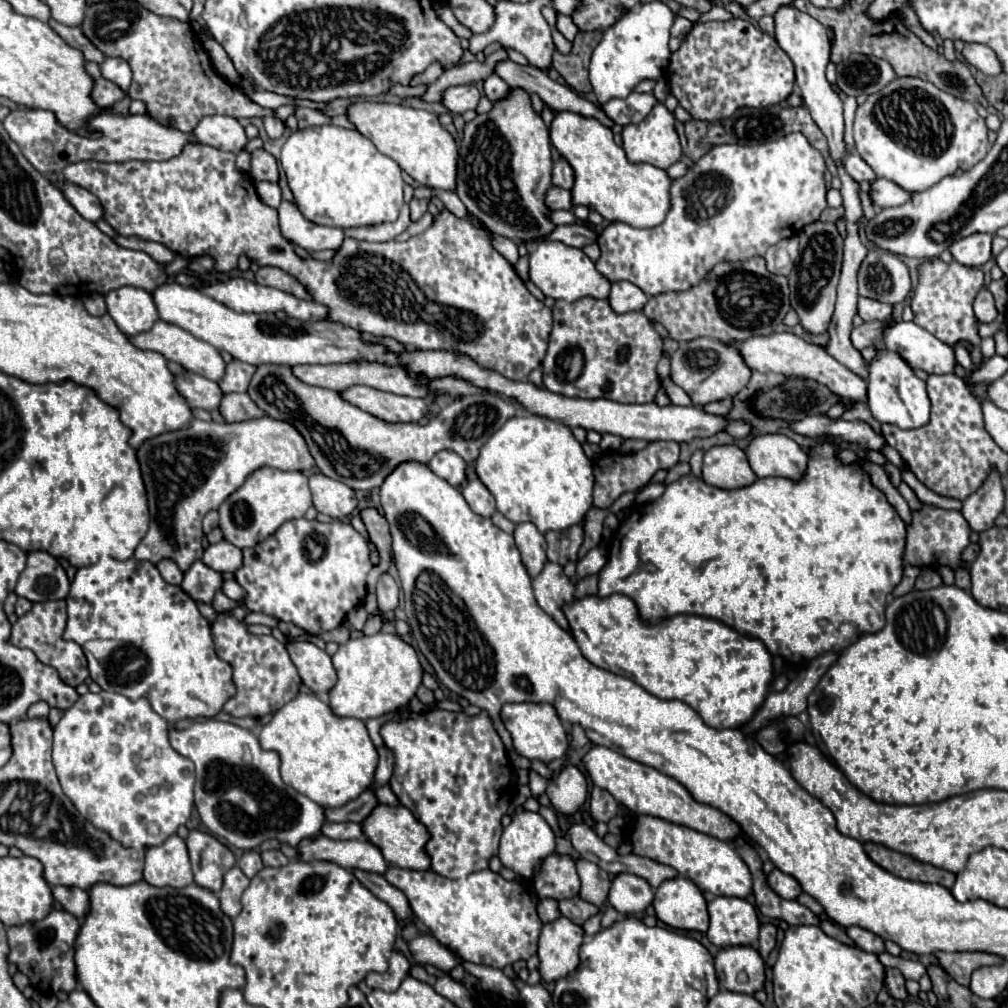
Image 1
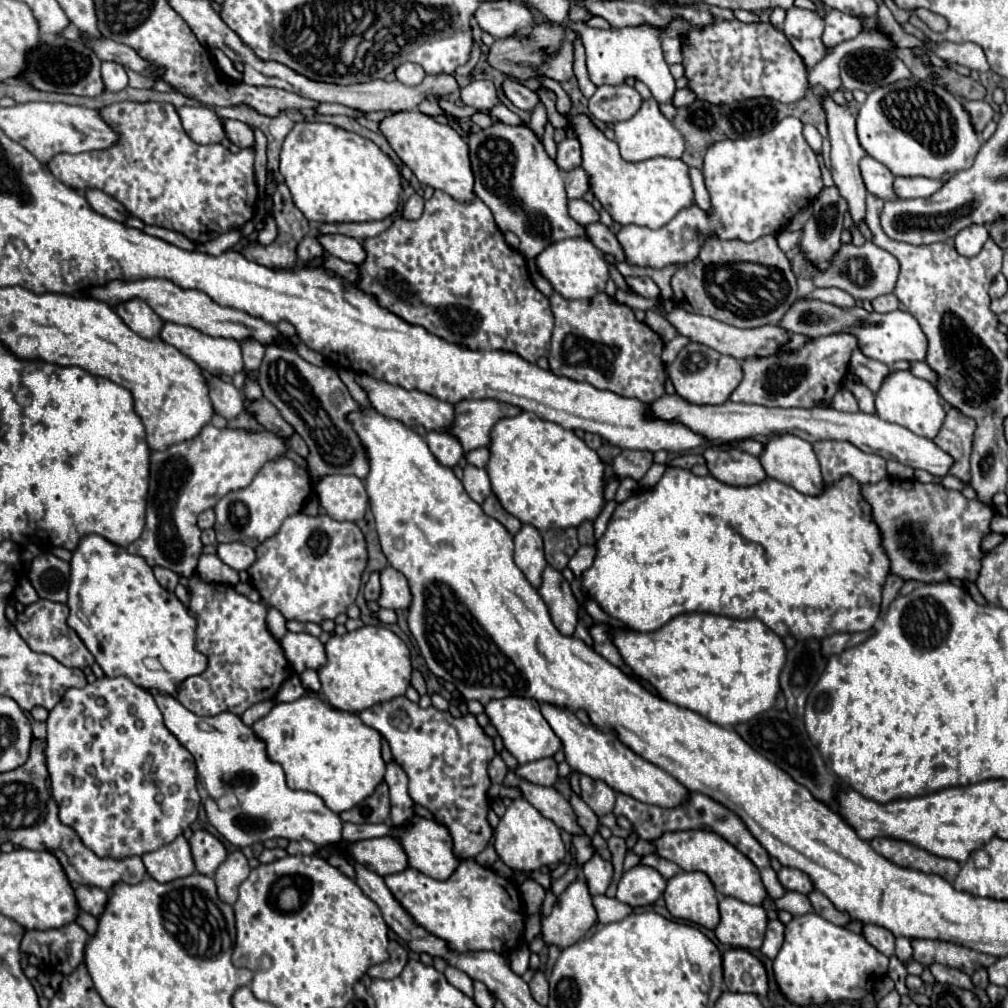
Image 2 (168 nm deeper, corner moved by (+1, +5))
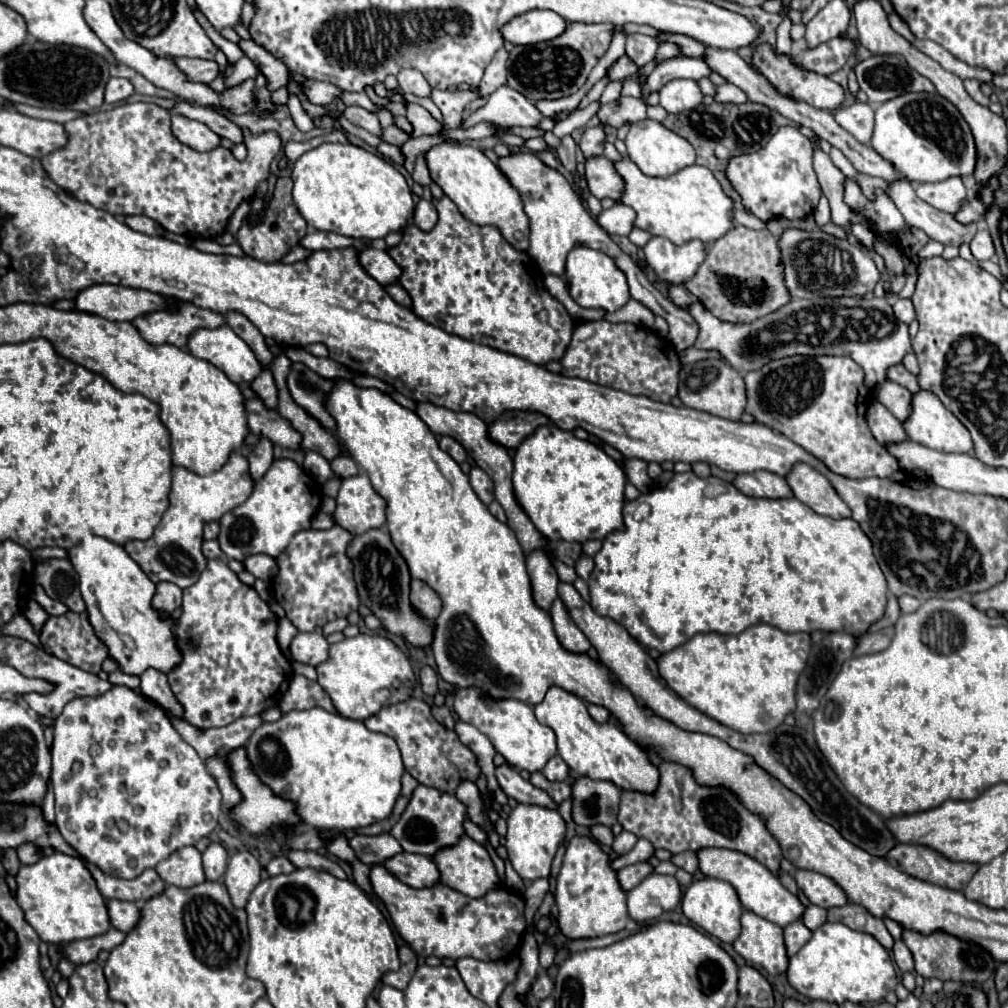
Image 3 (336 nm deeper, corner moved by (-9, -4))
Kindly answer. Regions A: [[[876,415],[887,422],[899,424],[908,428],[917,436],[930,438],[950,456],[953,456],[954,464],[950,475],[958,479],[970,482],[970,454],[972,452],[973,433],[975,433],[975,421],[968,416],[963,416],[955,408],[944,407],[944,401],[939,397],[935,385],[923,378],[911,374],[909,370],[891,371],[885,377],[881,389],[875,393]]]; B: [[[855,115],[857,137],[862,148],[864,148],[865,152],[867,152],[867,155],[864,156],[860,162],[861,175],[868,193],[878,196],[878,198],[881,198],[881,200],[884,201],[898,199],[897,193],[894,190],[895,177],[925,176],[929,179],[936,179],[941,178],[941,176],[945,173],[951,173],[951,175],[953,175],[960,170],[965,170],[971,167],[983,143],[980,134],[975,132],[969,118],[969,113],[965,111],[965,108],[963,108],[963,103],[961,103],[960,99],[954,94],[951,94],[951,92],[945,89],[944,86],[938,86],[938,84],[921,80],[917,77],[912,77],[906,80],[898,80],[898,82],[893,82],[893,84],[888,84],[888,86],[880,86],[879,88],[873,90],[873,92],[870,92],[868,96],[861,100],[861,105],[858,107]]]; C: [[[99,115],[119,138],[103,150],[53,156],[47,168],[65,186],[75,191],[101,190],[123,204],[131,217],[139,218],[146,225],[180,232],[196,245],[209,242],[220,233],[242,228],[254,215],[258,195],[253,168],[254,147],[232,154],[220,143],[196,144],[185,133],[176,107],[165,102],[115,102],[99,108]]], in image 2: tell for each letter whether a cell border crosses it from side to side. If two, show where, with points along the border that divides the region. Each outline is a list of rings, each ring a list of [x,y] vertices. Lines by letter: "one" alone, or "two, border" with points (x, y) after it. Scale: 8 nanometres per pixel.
A: two, border (946, 409), (942, 425), (933, 440)
B: two, border (867, 155), (880, 161), (895, 176)
C: one

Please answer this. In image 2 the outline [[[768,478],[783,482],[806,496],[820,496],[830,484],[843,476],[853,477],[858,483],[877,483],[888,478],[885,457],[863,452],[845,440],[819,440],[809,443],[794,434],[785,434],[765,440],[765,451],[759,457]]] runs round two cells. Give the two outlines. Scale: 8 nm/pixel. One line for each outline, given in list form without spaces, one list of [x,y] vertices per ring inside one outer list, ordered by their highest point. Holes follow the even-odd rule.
[[[785,434],[765,440],[765,451],[759,457],[759,461],[763,465],[768,478],[783,482],[783,484],[795,488],[801,494],[820,496],[826,489],[822,479],[821,467],[812,448],[812,443],[799,438],[799,436]]]
[[[819,440],[812,443],[812,448],[817,455],[819,465],[821,467],[823,483],[828,487],[830,484],[835,484],[841,480],[843,476],[853,477],[858,480],[858,483],[877,483],[880,480],[888,478],[886,470],[885,457],[863,452],[861,449],[854,446],[845,440]]]

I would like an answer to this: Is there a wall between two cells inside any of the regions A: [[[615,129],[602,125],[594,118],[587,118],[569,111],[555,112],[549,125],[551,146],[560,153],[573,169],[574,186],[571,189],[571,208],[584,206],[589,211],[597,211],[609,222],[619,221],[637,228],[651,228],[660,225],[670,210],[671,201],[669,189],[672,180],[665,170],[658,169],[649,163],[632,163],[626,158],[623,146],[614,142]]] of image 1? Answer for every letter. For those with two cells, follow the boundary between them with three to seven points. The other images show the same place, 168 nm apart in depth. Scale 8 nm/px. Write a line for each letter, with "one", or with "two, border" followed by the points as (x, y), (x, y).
A: one

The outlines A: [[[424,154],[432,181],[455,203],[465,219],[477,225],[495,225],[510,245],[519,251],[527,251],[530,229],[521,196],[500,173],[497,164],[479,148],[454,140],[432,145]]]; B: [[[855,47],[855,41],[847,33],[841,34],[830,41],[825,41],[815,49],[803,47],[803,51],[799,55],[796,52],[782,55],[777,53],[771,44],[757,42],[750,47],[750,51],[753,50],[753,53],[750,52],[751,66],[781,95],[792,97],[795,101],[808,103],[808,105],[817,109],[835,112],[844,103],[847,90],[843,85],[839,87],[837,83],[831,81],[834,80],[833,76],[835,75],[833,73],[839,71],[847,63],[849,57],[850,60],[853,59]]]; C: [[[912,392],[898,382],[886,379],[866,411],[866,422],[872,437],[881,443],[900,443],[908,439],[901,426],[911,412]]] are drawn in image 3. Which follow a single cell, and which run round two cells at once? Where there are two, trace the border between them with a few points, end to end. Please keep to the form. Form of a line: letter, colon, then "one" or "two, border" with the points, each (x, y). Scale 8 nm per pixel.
A: one
B: two, border (793, 54), (792, 58), (808, 70), (832, 77)
C: two, border (875, 396), (887, 409), (900, 422)

